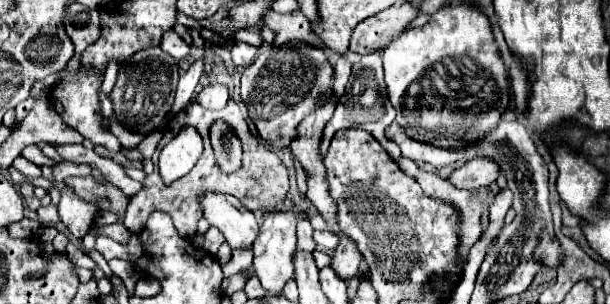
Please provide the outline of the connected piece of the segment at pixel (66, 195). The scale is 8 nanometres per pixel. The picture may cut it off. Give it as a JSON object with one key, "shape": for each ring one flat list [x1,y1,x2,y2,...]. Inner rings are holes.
{"shape":[[64,186,60,190,60,204,58,204,58,214,62,224,68,226,70,234,74,238,84,238,90,224,96,220,100,214,100,206,96,202,86,202,70,186]]}

